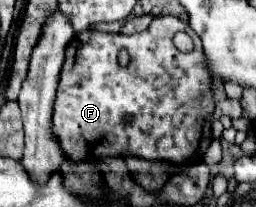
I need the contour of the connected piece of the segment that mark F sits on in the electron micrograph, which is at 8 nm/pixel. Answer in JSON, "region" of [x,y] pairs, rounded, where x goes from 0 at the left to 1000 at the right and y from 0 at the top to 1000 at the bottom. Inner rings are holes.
{"region":[[[617,77],[594,97],[586,135],[547,164],[406,164],[375,145],[313,155],[281,184],[258,232],[258,300],[242,319],[227,464],[211,502],[211,647],[234,676],[250,744],[289,773],[391,773],[406,754],[484,754],[523,744],[586,773],[656,773],[688,792],[750,792],[789,773],[828,657],[828,367],[805,338],[805,290],[789,251],[781,174],[688,77]],[[688,155],[727,155],[758,193],[758,251],[711,261],[672,213]],[[492,232],[508,261],[500,319],[469,319],[461,261]],[[516,551],[516,589],[484,599],[484,560]]]}

